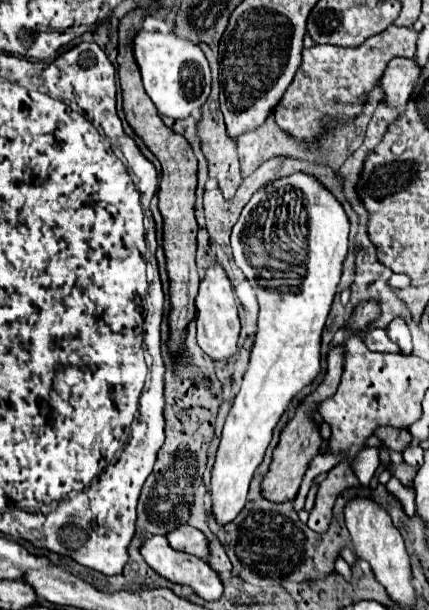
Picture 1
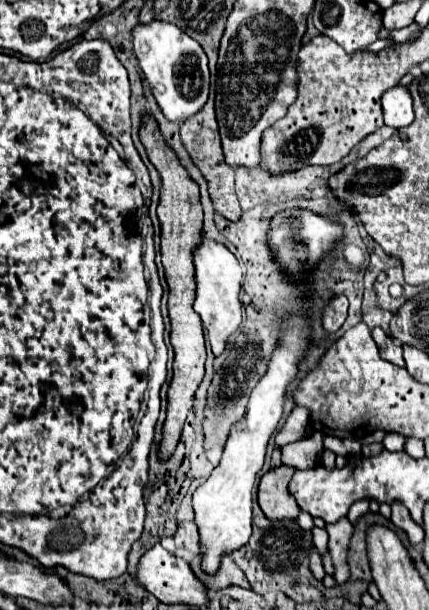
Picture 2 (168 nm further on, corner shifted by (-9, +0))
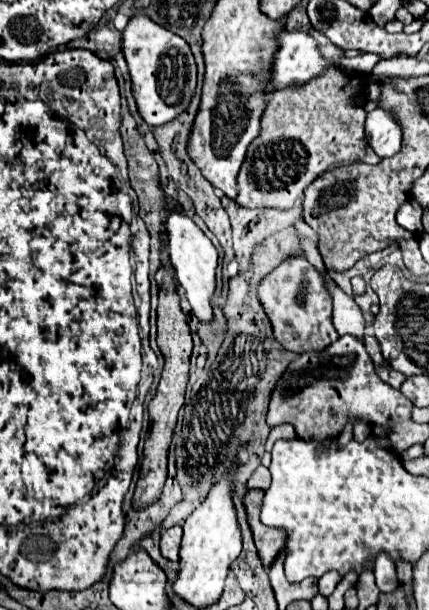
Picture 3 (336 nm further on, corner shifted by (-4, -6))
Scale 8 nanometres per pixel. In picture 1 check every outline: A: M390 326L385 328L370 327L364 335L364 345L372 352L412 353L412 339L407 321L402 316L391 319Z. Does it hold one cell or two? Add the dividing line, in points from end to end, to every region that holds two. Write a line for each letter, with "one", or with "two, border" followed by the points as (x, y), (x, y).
A: two, border (387, 329), (387, 336), (399, 347), (400, 352)

